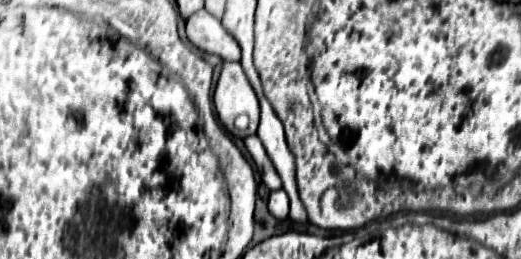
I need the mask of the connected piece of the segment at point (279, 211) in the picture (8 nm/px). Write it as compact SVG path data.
M275 190L269 196L269 212L277 218L277 220L285 220L289 216L289 198L285 190Z

